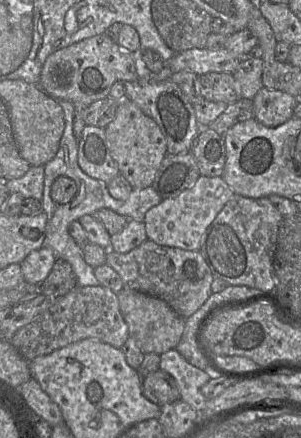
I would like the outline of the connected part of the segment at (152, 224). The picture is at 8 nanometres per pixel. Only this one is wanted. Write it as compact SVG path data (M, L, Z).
M199 176L191 187L147 211L144 219L147 239L163 246L200 250L207 228L234 194L222 176Z

